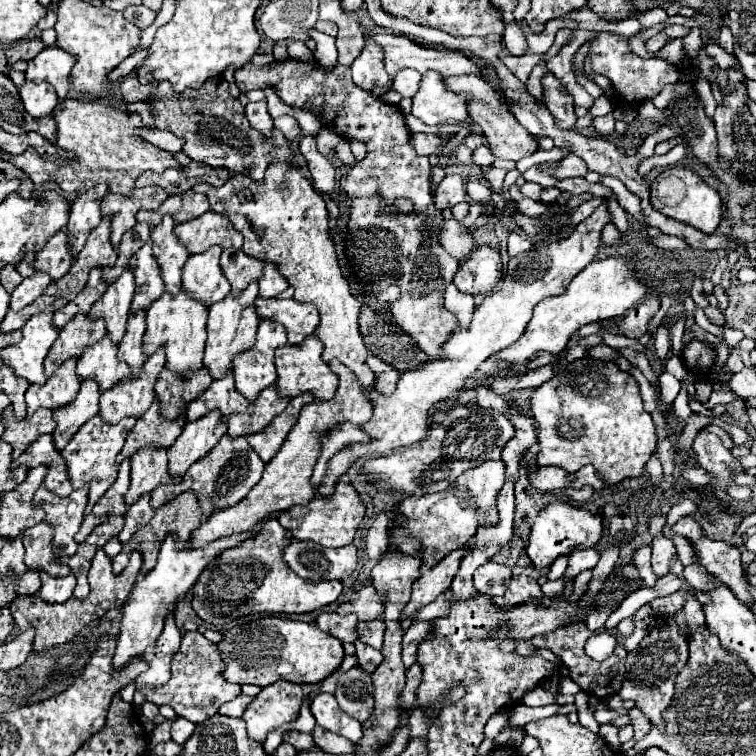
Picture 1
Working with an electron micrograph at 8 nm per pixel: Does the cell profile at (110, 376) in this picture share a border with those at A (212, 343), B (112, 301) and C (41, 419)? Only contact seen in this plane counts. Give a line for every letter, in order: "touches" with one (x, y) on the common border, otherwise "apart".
A: apart
B: touches (112, 338)
C: apart

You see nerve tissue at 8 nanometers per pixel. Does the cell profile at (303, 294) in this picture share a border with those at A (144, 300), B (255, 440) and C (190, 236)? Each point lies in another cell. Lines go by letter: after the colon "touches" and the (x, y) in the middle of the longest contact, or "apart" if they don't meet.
A: apart
B: apart
C: touches (230, 223)

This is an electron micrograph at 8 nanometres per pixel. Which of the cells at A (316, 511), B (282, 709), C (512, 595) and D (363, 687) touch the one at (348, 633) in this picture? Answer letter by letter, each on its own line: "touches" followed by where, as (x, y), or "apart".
A: apart
B: apart
C: apart
D: apart

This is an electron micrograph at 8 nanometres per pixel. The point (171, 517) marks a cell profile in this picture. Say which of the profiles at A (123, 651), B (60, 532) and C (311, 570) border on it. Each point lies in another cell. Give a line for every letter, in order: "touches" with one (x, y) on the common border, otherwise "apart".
A: touches (160, 546)
B: apart
C: apart

